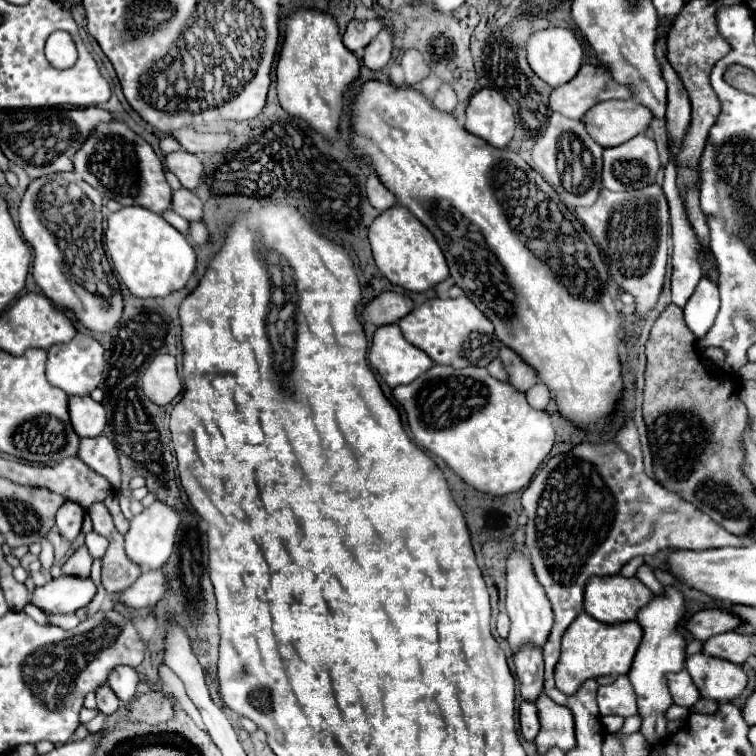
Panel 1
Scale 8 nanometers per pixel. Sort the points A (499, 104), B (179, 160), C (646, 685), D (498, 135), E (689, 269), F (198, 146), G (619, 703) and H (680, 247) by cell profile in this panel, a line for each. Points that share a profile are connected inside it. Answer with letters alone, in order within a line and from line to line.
A D
B
C
E H
F
G

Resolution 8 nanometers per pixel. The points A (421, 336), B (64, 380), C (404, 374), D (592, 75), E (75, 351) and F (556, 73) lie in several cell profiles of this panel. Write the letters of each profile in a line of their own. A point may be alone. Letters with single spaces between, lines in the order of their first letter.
A
B E
C
D
F

